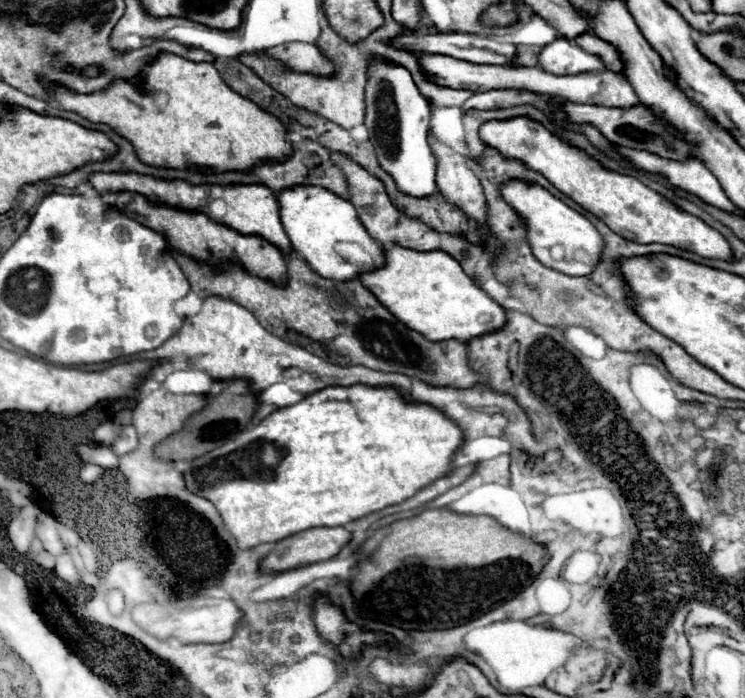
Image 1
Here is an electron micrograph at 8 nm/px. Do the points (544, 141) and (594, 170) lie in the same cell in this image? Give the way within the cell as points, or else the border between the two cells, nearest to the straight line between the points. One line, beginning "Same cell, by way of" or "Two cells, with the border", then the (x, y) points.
Same cell, by way of (569, 168)

